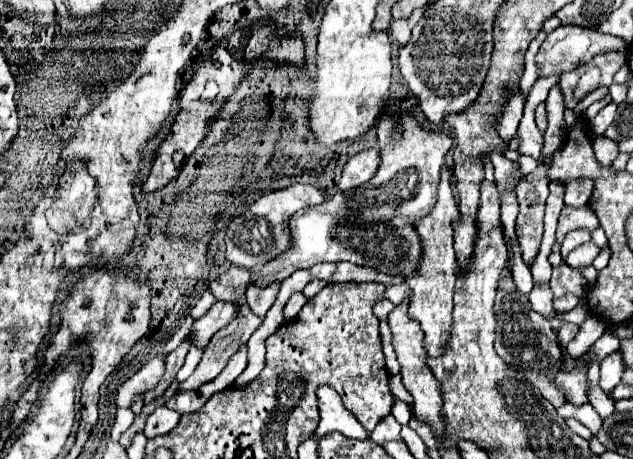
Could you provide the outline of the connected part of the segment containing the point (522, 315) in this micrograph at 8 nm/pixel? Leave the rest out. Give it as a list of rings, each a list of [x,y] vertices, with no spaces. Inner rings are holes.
[[[507,277],[505,281],[499,281],[497,287],[497,299],[495,299],[495,313],[497,313],[497,341],[495,341],[495,349],[497,355],[501,359],[505,359],[511,367],[519,369],[525,379],[539,389],[539,393],[555,407],[559,409],[561,405],[567,403],[565,393],[557,387],[555,383],[555,375],[565,371],[565,363],[563,363],[563,353],[557,341],[555,331],[551,329],[551,323],[541,317],[539,313],[535,313],[531,309],[531,303],[527,299],[527,295],[523,295],[511,277]],[[519,353],[521,359],[519,359]]]

